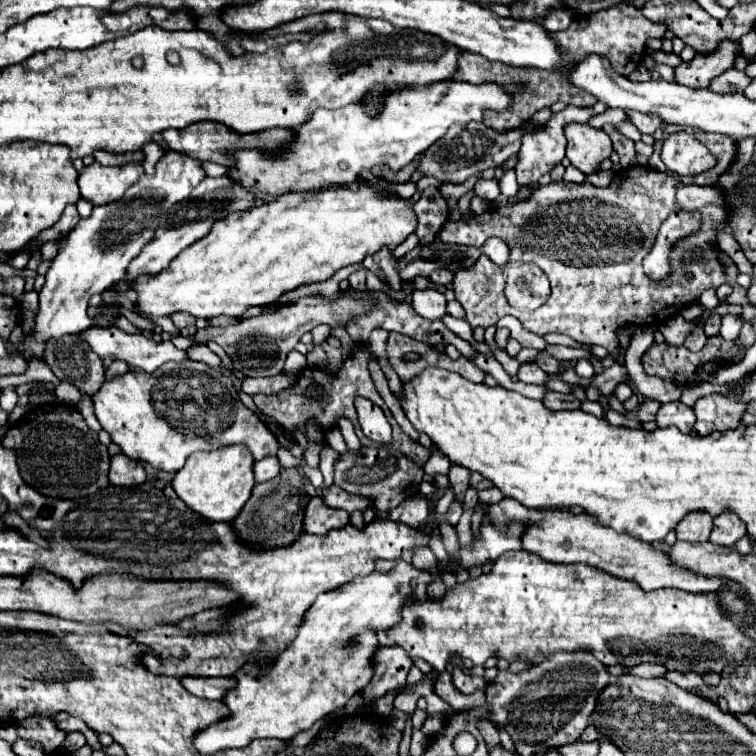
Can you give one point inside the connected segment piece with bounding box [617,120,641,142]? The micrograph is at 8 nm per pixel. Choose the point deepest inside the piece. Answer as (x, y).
(627, 128)

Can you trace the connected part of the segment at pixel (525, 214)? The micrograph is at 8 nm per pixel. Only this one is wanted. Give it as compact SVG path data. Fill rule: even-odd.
M633 166L633 168L621 168L621 186L617 180L613 180L605 188L597 188L589 182L583 182L583 184L551 182L547 186L537 186L535 192L531 194L531 198L527 198L521 204L487 210L481 216L475 216L471 222L447 220L437 238L445 244L465 244L465 246L481 248L489 236L499 236L513 250L523 250L525 258L543 258L543 272L547 274L547 278L551 282L551 294L545 304L541 304L537 310L531 310L531 312L521 312L507 302L505 292L503 292L503 288L505 288L503 268L493 266L493 262L487 256L481 256L471 270L463 272L463 274L455 274L453 290L455 290L457 302L467 312L467 322L471 324L471 328L493 326L493 324L497 324L497 320L501 316L511 314L511 316L519 318L521 324L529 332L535 332L539 336L549 334L549 332L559 332L559 334L571 336L573 340L577 340L581 344L599 344L599 346L607 348L609 352L615 352L619 346L617 328L621 328L625 324L657 326L665 318L677 314L683 306L697 300L703 290L719 288L725 282L723 268L719 266L715 256L705 256L705 260L701 264L685 264L685 266L681 264L681 258L685 258L687 250L697 250L697 248L707 250L711 242L715 244L715 226L723 224L723 222L725 222L725 206L721 206L721 194L717 194L717 184L715 186L683 184L675 176L665 174L665 172L657 172L649 166ZM671 212L699 212L701 214L701 230L699 230L699 234L695 232L691 238L687 236L673 246L671 252L679 250L677 264L671 266L667 280L655 282L645 276L643 258L645 258L645 254L649 254L663 220Z

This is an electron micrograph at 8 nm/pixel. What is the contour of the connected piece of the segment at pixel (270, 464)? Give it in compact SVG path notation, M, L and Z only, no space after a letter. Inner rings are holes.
M275 456L273 458L263 458L259 464L253 466L255 482L261 484L261 482L267 482L267 480L275 478L279 474L279 468L281 468L281 464L279 464L279 460Z

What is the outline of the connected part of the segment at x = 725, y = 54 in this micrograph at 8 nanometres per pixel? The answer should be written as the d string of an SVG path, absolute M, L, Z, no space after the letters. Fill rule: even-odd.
M731 40L719 42L719 46L709 54L695 54L691 62L679 64L677 70L677 82L693 88L705 88L709 86L711 78L733 68L735 60L739 56L739 44Z

